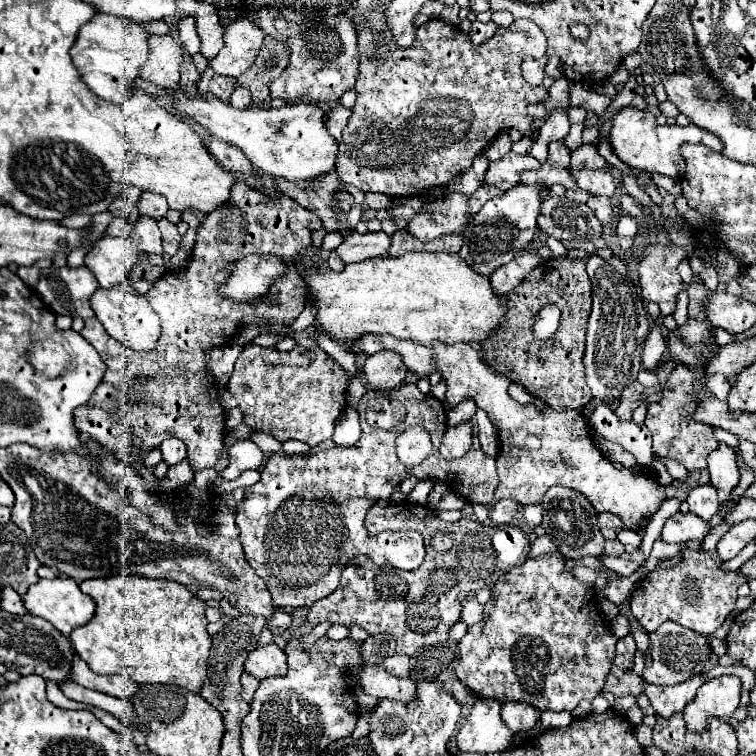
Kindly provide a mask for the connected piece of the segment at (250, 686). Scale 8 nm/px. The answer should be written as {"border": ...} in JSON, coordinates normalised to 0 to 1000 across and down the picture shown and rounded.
{"border":[[[320,892],[320,923],[331,931],[333,929],[333,921],[336,921],[336,915],[339,915],[339,910],[341,910],[341,899],[336,897],[336,894],[331,894],[331,892]]]}

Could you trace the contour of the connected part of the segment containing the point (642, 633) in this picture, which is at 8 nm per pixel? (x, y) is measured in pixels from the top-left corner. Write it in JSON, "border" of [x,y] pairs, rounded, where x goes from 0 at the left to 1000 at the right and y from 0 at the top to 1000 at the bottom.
{"border":[[[836,825],[836,841],[841,847],[841,854],[849,865],[857,865],[857,839],[852,831],[847,831],[844,825]]]}

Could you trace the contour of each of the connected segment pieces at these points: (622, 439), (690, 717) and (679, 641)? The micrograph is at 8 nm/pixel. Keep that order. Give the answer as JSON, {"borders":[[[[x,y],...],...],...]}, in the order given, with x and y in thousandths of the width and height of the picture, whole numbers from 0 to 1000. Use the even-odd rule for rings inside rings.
{"borders":[[[[788,540],[780,550],[780,561],[788,574],[817,585],[825,595],[836,598],[847,614],[857,616],[860,608],[865,608],[860,593],[860,571],[854,571],[854,563],[847,563],[836,556],[820,558],[807,540]]],[[[950,894],[934,899],[934,905],[923,910],[921,923],[905,937],[907,963],[913,968],[929,968],[937,947],[963,955],[979,931],[979,913],[981,899],[974,894]]],[[[881,821],[874,825],[868,836],[858,839],[860,847],[860,876],[852,881],[852,897],[857,905],[868,907],[892,907],[913,894],[929,892],[934,886],[934,878],[939,873],[939,847],[913,831],[902,831],[893,823]],[[892,847],[892,854],[878,854]]]]}

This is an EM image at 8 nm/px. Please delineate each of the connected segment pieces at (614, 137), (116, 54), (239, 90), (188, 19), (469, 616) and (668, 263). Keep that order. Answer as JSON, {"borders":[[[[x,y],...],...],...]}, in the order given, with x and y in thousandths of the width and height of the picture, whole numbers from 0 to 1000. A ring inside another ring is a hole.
{"borders":[[[[823,143],[812,159],[807,172],[807,188],[812,193],[812,201],[823,214],[828,214],[836,222],[847,222],[849,228],[870,228],[886,235],[899,235],[905,228],[905,212],[899,204],[899,193],[907,188],[929,188],[937,196],[955,201],[955,185],[950,180],[939,180],[939,175],[929,175],[929,169],[910,164],[910,167],[873,167],[868,164],[865,153],[860,148],[839,146],[839,143]]],[[[127,19],[119,29],[114,29],[103,42],[93,71],[108,108],[119,116],[119,122],[135,132],[167,135],[175,124],[175,111],[183,101],[183,90],[193,82],[196,48],[198,45],[183,29],[167,24]]],[[[312,114],[310,124],[304,127],[302,135],[304,135],[310,143],[331,143],[331,138],[333,138],[331,122],[328,122],[325,116],[320,116],[320,114]]],[[[241,21],[235,26],[233,37],[235,37],[238,56],[243,58],[249,71],[257,74],[265,66],[265,50],[262,50],[262,42],[259,42],[259,26],[254,21]]],[[[622,786],[622,788],[614,788],[611,796],[614,796],[614,799],[611,799],[611,823],[619,823],[619,825],[638,823],[640,804],[630,796],[630,791]]],[[[860,320],[844,349],[847,381],[854,397],[862,397],[873,405],[876,418],[889,418],[894,410],[894,394],[902,386],[897,349],[905,344],[907,336],[894,323],[870,323]]]]}

